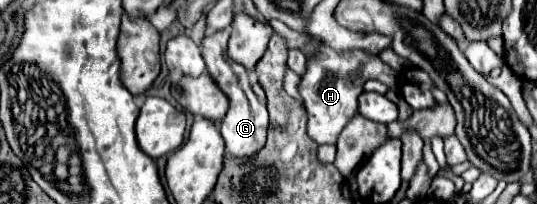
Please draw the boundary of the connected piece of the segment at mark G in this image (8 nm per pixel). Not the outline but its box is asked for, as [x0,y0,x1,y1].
[202,29,268,159]

